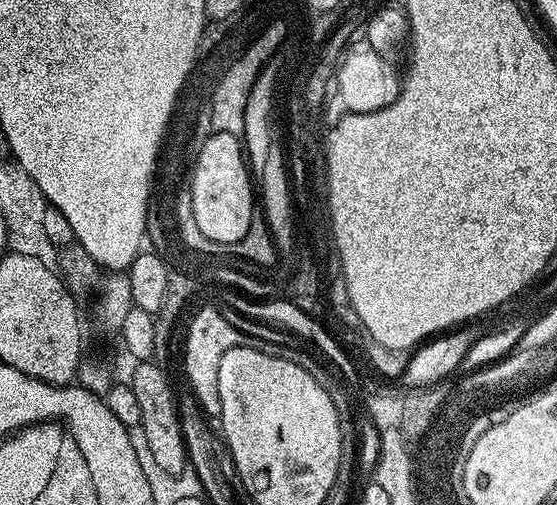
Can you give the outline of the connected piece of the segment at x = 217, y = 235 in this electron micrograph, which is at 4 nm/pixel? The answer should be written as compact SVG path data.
M229 132L209 136L195 157L190 180L193 217L208 240L233 245L249 233L251 214L257 206L251 203L253 178L240 139L229 136Z

